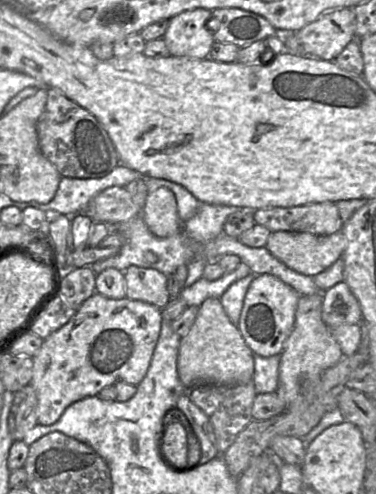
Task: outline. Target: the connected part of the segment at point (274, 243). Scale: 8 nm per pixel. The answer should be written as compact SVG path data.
M276 231L271 232L265 247L289 268L314 277L338 260L346 246L342 231L331 235Z

